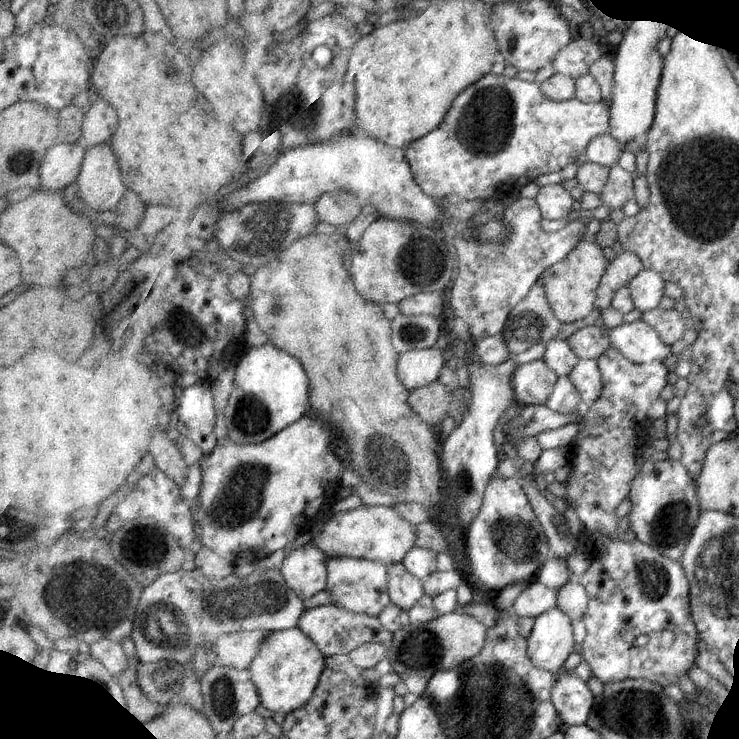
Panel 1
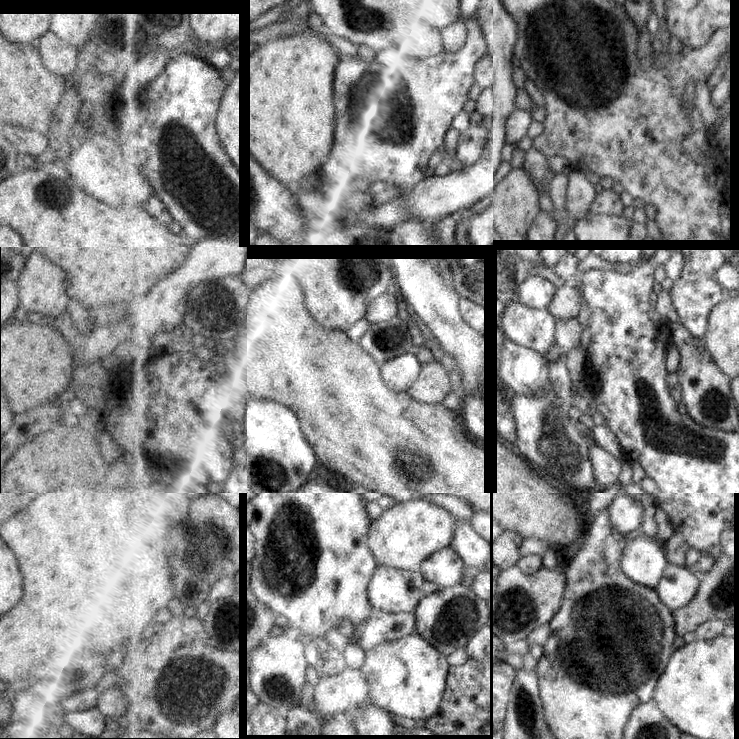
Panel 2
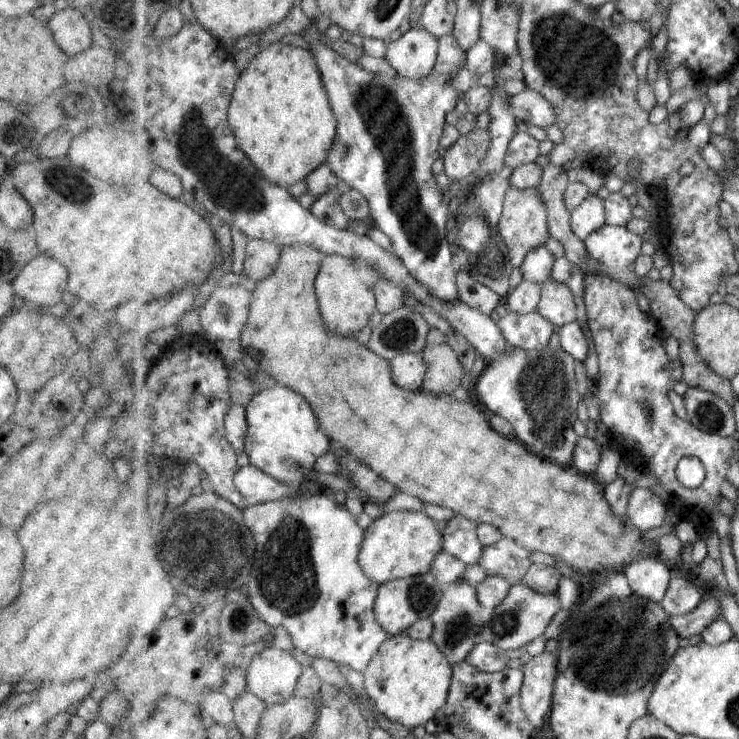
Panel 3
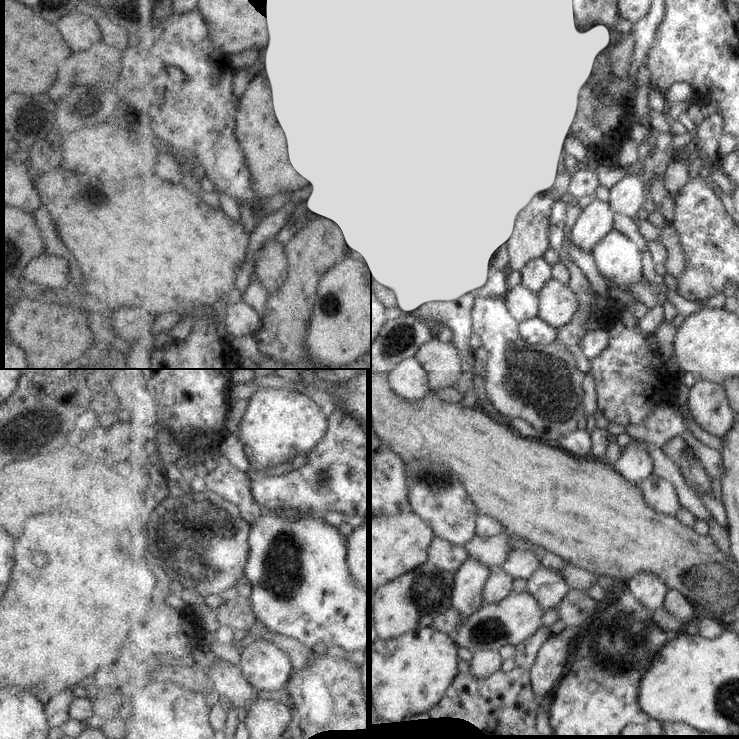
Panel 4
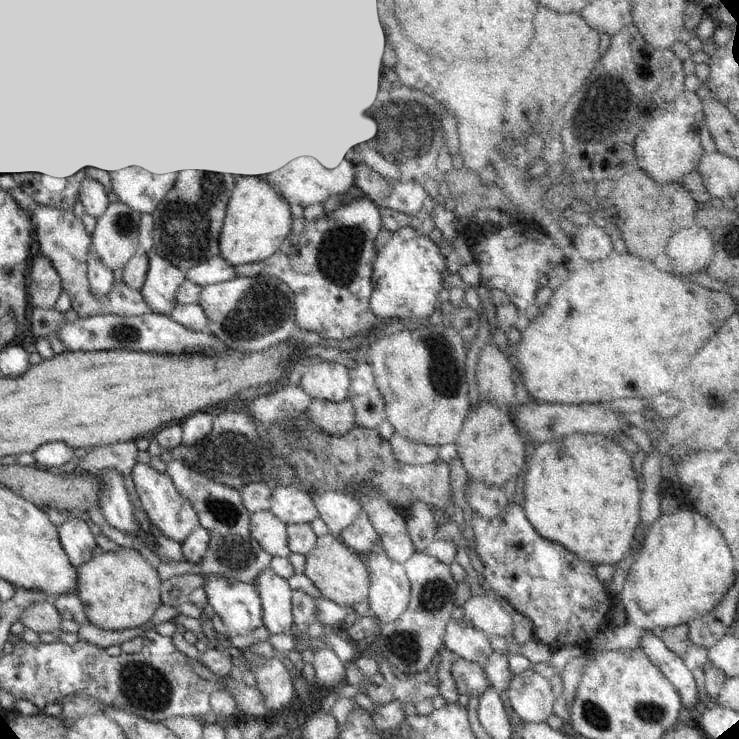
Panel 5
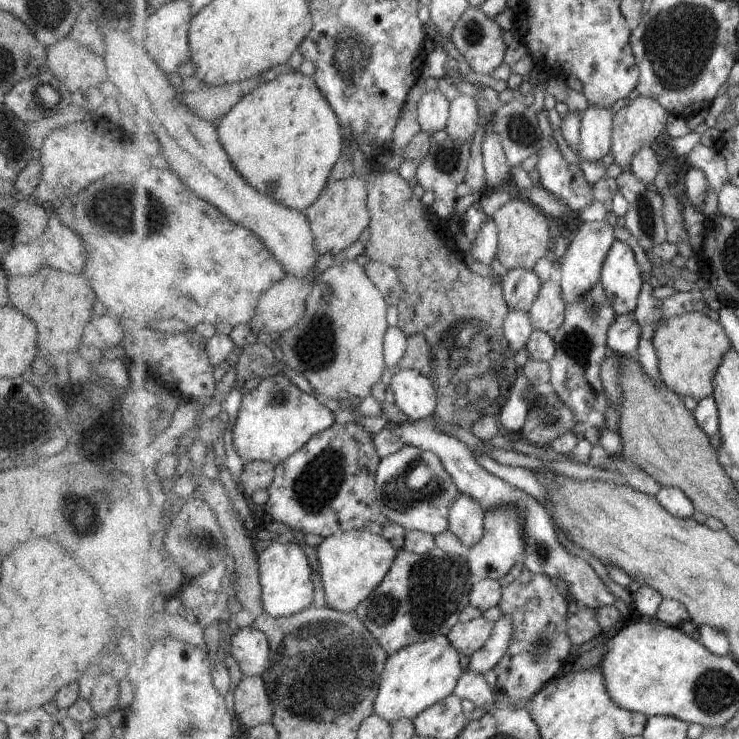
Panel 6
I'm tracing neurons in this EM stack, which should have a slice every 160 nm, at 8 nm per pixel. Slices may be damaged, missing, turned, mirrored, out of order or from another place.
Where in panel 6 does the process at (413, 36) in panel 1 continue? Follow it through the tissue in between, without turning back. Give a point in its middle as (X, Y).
(283, 137)

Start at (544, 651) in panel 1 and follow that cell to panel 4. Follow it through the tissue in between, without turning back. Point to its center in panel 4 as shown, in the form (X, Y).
(653, 591)

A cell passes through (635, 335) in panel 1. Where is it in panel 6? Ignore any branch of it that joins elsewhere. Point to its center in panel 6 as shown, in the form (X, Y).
(624, 282)

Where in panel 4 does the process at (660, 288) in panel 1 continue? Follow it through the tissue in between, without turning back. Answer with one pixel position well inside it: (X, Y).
(598, 221)

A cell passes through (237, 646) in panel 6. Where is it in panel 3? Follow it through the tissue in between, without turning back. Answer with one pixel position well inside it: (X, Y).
(274, 675)

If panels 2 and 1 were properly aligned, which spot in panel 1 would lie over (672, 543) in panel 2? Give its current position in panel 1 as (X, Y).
(583, 649)

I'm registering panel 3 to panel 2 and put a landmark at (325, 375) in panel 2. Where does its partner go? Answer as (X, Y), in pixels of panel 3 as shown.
(332, 367)

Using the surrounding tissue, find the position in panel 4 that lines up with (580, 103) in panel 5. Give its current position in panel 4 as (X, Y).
(35, 447)

